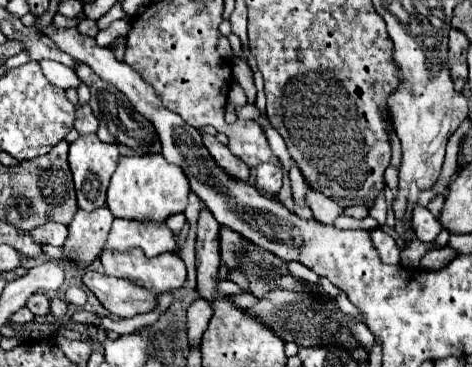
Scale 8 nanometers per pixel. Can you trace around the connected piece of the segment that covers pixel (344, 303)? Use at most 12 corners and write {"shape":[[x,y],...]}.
{"shape":[[345,293],[337,297],[337,305],[343,313],[357,317],[363,323],[363,317],[359,315],[359,309],[345,297]]}

